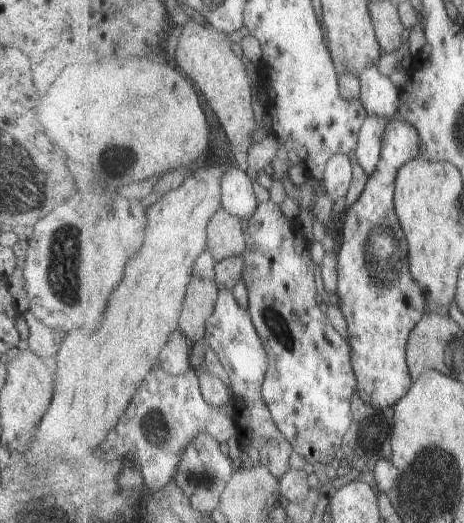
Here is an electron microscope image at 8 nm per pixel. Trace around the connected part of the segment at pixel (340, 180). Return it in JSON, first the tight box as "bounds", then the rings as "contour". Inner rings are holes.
{"bounds":[325,154,354,201],"contour":[[[336,154],[326,168],[325,187],[335,201],[346,197],[354,181],[354,161],[346,154]]]}

